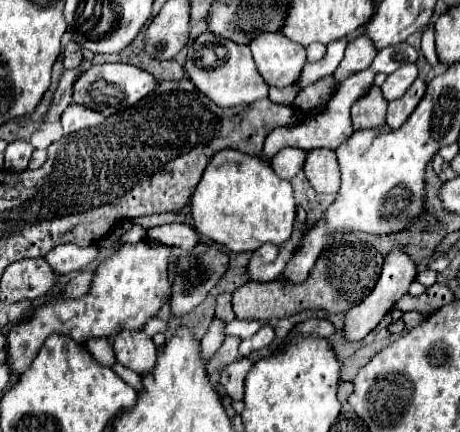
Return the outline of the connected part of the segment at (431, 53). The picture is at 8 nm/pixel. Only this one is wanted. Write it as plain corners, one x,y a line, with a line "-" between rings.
429,23
429,25
427,25
427,29
423,31
421,51
423,51
423,55
429,59
429,63
431,63
431,65
437,65
437,63
439,63
437,53
435,53
435,27
433,27
433,23

